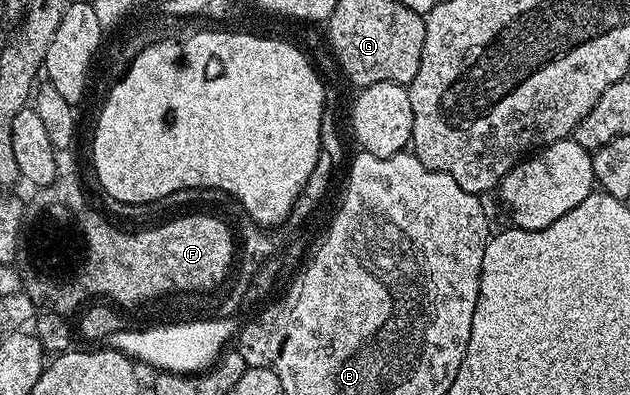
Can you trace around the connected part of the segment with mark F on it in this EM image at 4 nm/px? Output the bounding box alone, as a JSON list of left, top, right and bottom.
[41,179,236,307]

